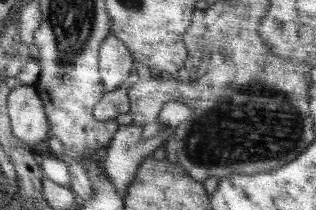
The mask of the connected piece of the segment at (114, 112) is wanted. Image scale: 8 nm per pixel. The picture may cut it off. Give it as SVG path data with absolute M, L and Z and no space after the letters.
M131 72L131 76L127 77L127 80L119 85L119 88L104 92L103 96L99 99L99 102L95 104L92 110L92 115L97 120L116 119L119 115L128 113L130 111L130 100L128 99L128 86L133 83L137 83L139 75L135 72Z

